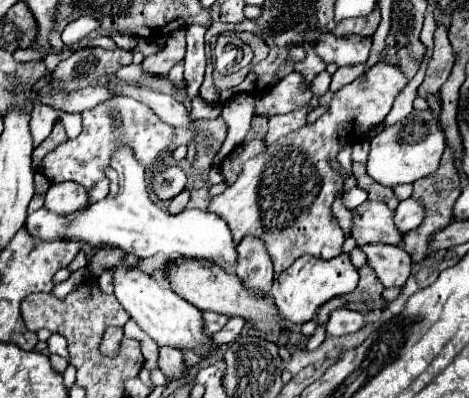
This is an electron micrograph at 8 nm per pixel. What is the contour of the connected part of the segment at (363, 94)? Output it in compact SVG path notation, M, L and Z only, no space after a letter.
M373 65L367 75L333 93L329 109L313 125L305 125L277 139L261 155L249 159L237 181L221 195L213 197L207 211L229 223L237 245L245 235L259 237L275 265L275 273L289 269L303 253L321 259L341 255L343 229L333 217L331 203L337 187L343 187L343 179L329 167L329 159L337 157L343 147L339 131L353 131L355 123L357 131L367 131L381 123L391 111L393 99L405 85L407 79L395 65Z

